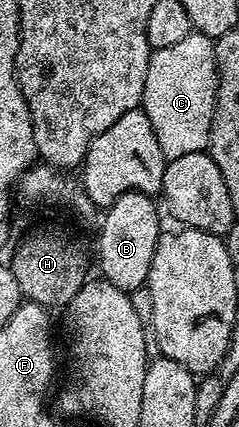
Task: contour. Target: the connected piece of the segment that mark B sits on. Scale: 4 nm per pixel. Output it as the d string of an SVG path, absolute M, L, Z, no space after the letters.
M125 192L105 209L102 229L98 232L98 268L101 279L112 282L127 294L143 287L150 273L152 254L160 235L158 208L142 192Z

